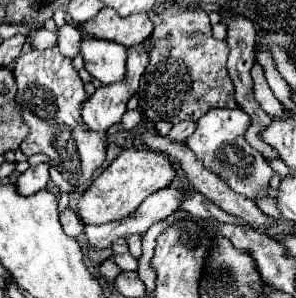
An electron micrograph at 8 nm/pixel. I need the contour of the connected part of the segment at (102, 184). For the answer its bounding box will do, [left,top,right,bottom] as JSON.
[78,150,174,224]

